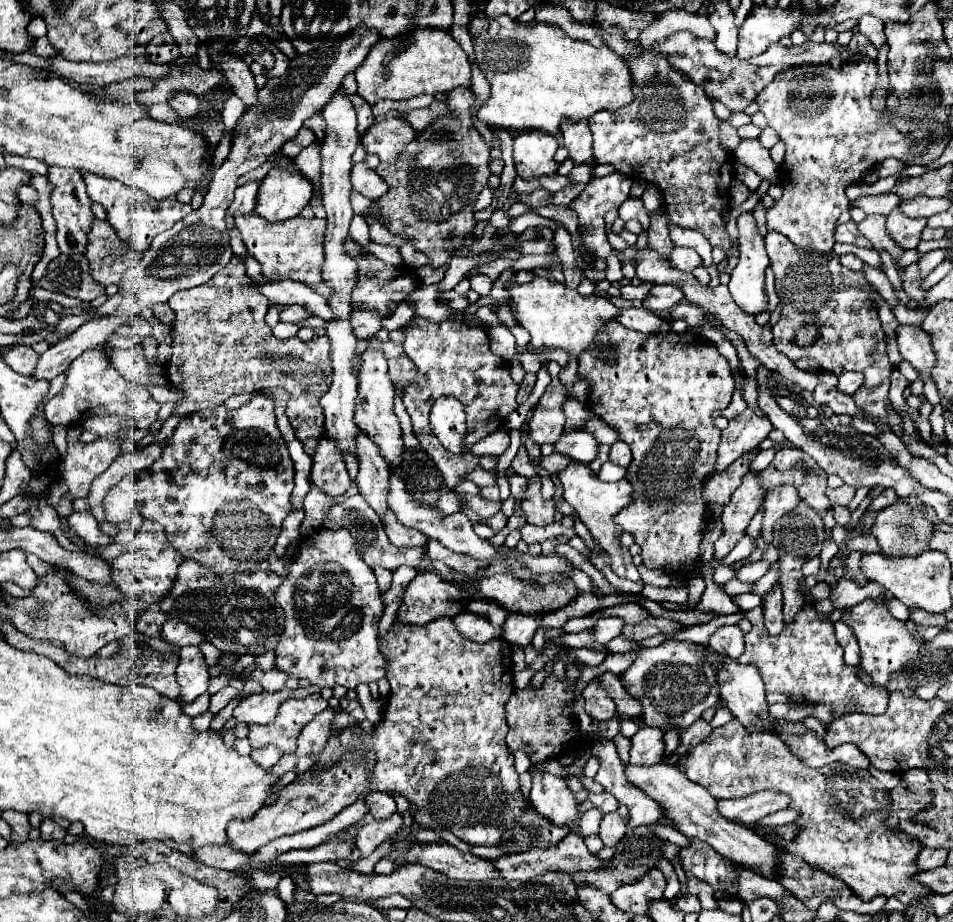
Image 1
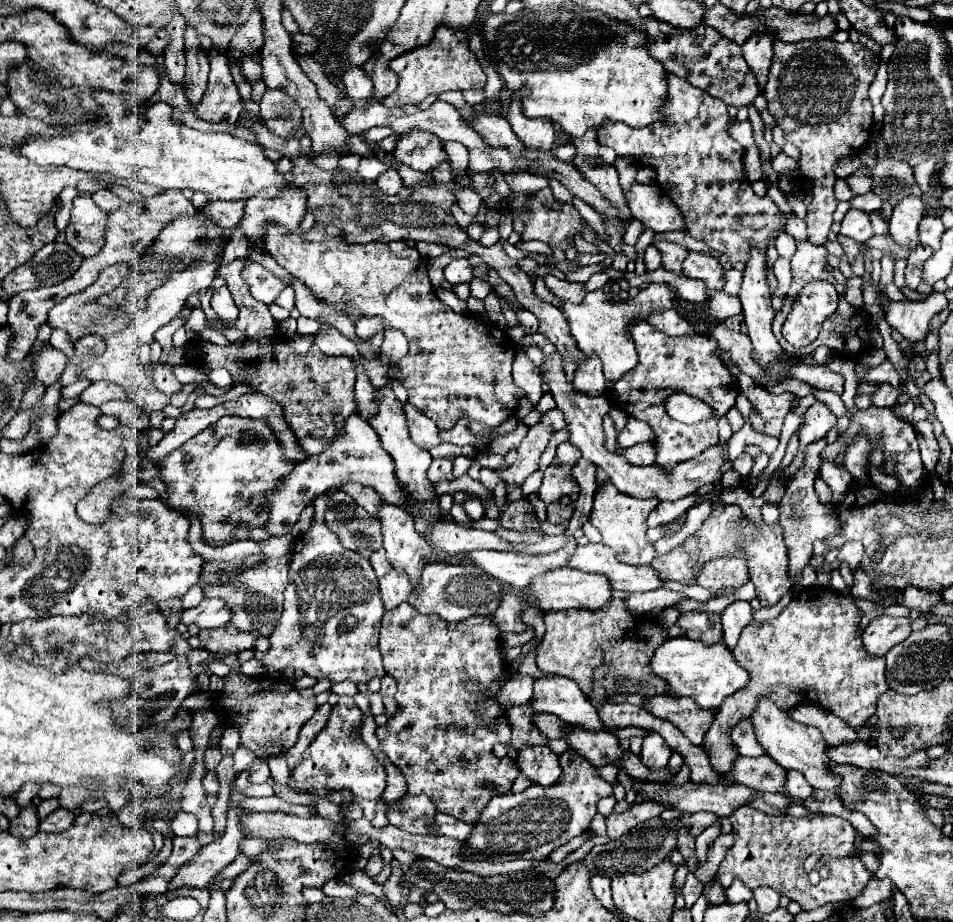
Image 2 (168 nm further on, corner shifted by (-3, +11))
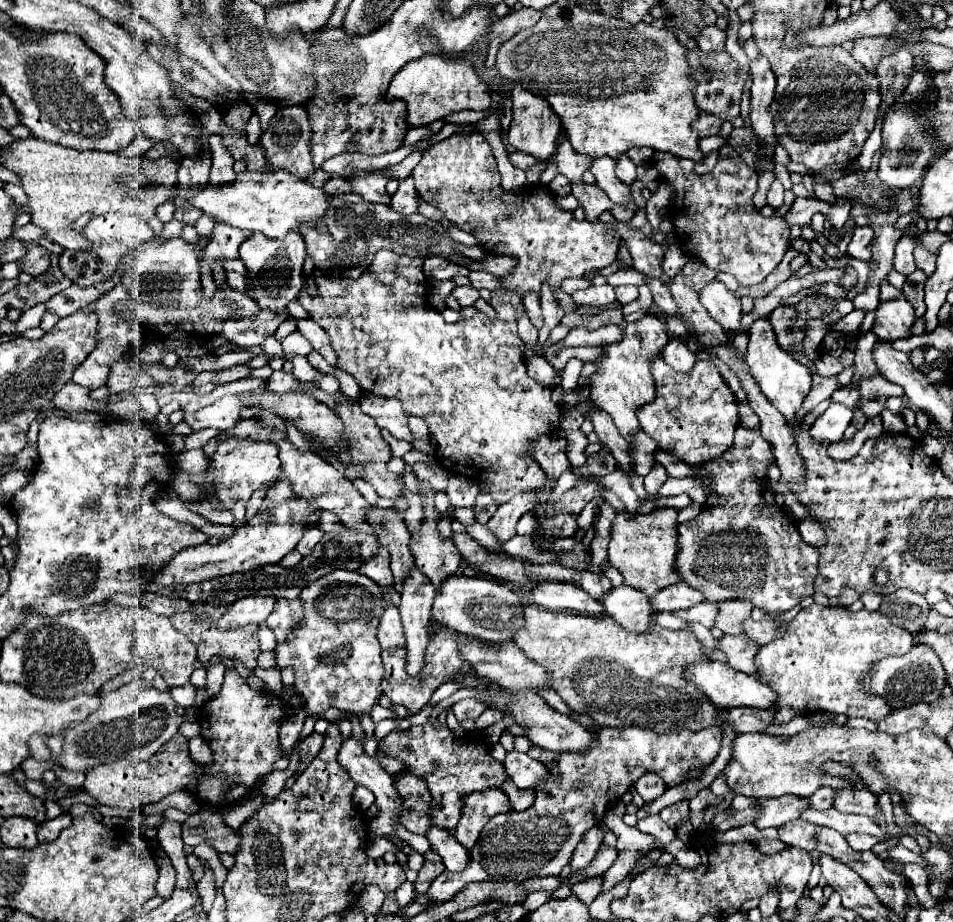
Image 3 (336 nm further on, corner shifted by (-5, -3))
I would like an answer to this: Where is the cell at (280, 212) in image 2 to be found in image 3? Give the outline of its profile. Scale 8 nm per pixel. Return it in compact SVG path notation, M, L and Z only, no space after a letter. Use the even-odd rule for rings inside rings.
M291 230L285 238L267 238L259 232L243 240L239 246L243 264L249 272L249 296L257 300L261 310L285 312L287 304L297 298L297 292L303 286L303 258L305 258L305 240L299 230Z

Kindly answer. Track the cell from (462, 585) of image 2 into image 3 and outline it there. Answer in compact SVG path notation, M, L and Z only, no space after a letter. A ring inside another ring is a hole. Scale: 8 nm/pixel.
M449 576L437 586L437 596L433 604L433 620L441 626L453 628L461 634L469 634L479 640L491 642L509 642L523 624L523 606L517 600L517 594L495 580L489 578L467 578L467 576Z

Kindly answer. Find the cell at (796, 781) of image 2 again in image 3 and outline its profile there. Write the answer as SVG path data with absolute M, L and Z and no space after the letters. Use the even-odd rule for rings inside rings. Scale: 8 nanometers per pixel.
M823 786L813 796L809 796L809 806L815 810L827 810L831 808L831 798L833 798L833 790Z

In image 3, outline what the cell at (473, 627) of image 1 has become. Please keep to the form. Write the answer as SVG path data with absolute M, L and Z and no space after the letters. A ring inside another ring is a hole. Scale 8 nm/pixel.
M525 606L523 610L525 624L515 632L513 640L523 650L523 654L543 666L553 678L553 690L567 702L575 712L587 712L595 722L603 726L641 726L655 732L667 732L677 728L703 730L713 726L715 716L721 710L715 710L703 694L691 682L685 682L681 670L685 664L707 660L701 654L701 644L687 630L665 630L661 626L651 626L647 632L629 632L621 626L615 626L611 618L587 616L573 612L551 612L541 610L539 606Z

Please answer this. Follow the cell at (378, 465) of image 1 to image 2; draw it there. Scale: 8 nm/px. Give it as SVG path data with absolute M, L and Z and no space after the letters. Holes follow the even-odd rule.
M387 504L379 508L379 514L387 560L397 572L405 572L409 582L417 586L417 580L421 580L421 568L431 562L431 544L415 532L413 518L401 508Z

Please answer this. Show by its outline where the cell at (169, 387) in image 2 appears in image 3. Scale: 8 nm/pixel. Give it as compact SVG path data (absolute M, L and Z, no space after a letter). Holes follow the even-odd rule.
M225 396L207 408L201 408L201 412L183 412L183 422L191 426L191 430L201 428L215 428L215 430L227 430L241 418L241 410L245 406L237 396Z

